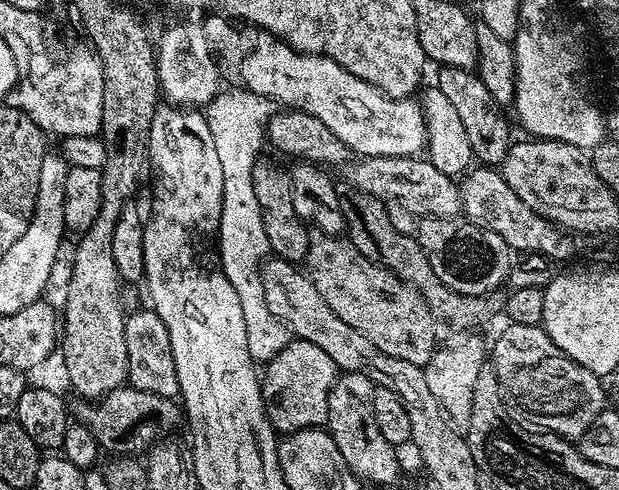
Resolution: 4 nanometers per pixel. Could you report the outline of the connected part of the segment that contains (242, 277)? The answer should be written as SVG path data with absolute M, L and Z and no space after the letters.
M219 93L204 111L216 151L220 153L220 169L224 169L224 197L216 232L216 251L220 256L220 269L228 281L232 281L232 289L236 289L236 297L240 297L240 309L244 309L248 353L256 361L269 361L290 344L292 336L286 324L274 318L270 312L260 270L264 260L271 254L271 249L268 233L264 229L260 201L256 201L252 169L255 161L263 154L267 104L261 95L245 94L234 96Z

